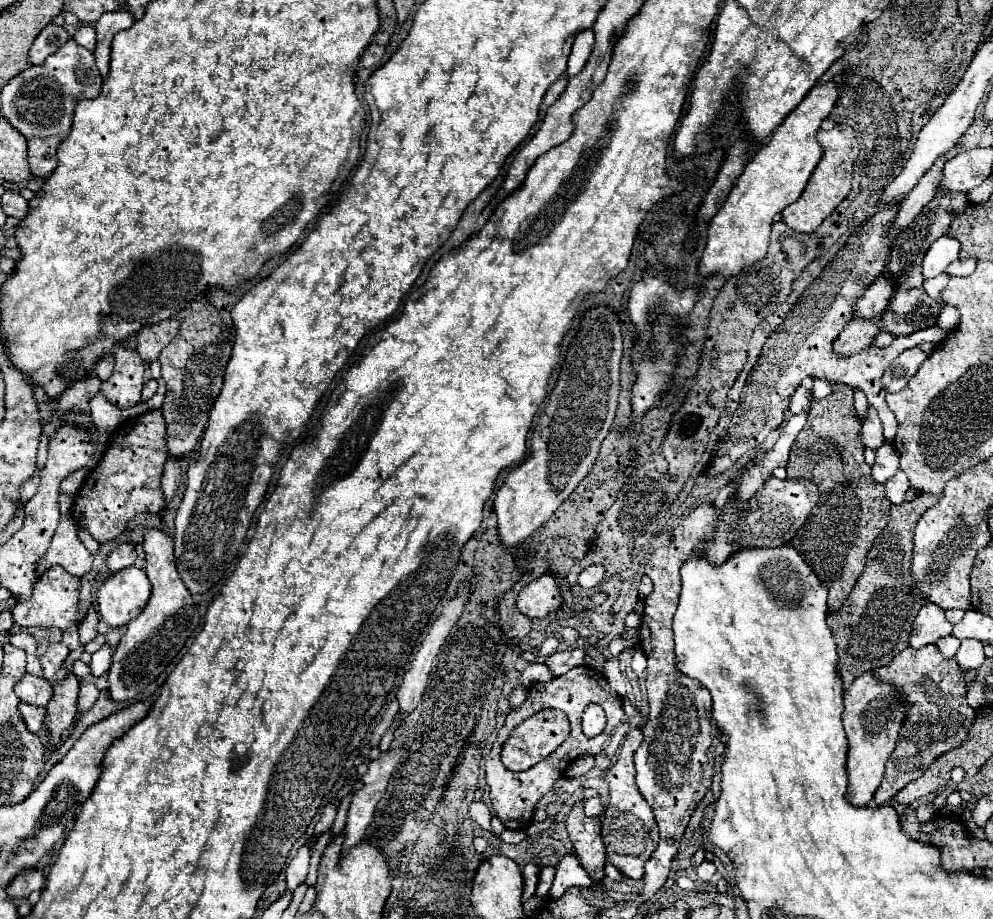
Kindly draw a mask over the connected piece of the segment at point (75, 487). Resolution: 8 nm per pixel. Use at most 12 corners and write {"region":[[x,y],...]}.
{"region":[[79,469],[61,481],[61,493],[75,495],[87,475]]}

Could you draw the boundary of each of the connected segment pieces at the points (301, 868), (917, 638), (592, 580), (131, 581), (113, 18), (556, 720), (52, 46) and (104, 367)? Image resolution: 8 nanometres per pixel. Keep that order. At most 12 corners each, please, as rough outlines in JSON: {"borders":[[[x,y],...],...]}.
{"borders":[[[303,845],[285,867],[287,891],[305,881],[309,847]],[[925,603],[913,621],[913,649],[951,635],[939,605]],[[591,565],[581,571],[579,585],[587,589],[603,583],[605,569]],[[131,565],[105,579],[97,609],[109,627],[143,611],[151,585]],[[123,7],[105,13],[97,23],[95,61],[101,77],[109,73],[109,51],[115,33],[133,19]],[[543,709],[503,745],[509,771],[525,771],[570,733],[567,715]],[[47,25],[33,41],[29,57],[33,65],[71,39],[65,27]],[[113,355],[97,361],[95,371],[99,379],[105,379],[113,371]]]}

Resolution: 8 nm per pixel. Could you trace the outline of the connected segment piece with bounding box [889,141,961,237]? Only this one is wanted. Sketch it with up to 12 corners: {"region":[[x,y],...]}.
{"region":[[961,141],[945,151],[919,179],[897,213],[895,237],[935,197],[943,167],[959,153]]}

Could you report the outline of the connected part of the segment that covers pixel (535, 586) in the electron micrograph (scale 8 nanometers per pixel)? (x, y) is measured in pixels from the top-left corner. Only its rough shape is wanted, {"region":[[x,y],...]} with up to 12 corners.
{"region":[[553,575],[527,585],[517,609],[545,619],[563,607]]}

